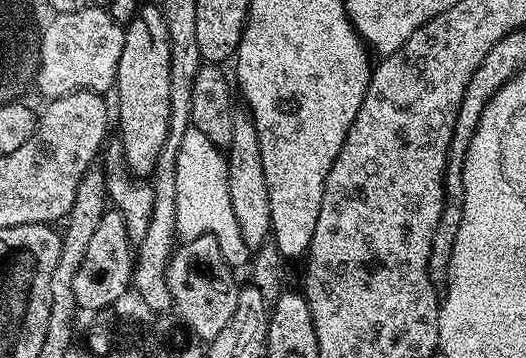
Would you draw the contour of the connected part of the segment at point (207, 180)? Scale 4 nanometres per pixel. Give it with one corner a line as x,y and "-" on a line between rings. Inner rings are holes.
190,127
179,146
176,178
176,202
178,203
176,236
190,241
209,233
217,239
226,261
238,267
250,260
251,251
239,235
239,223
235,207
231,205
229,190
229,163
226,154
218,145
211,143
203,131

